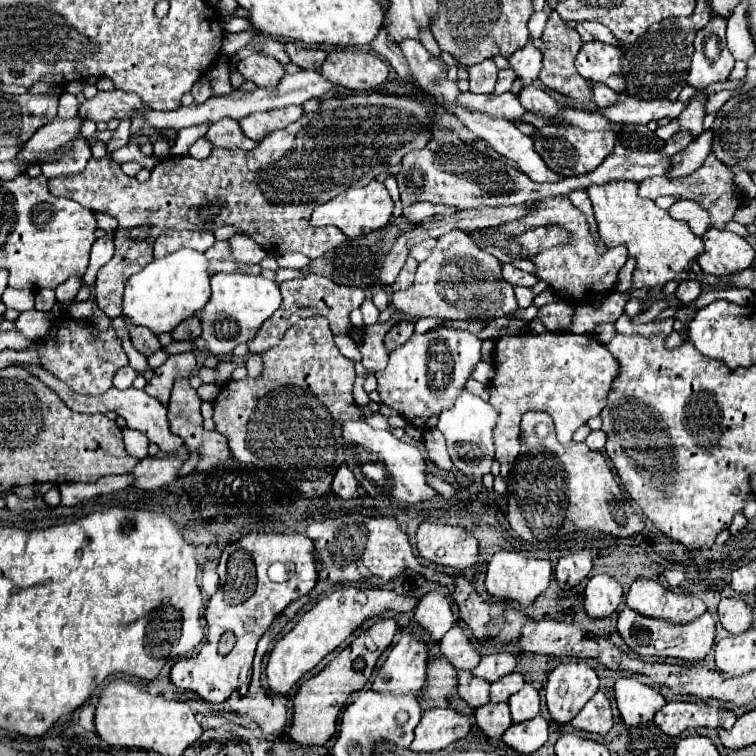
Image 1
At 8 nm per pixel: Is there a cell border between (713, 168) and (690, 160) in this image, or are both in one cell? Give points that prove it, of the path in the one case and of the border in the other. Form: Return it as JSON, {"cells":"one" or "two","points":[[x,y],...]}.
{"cells":"two","points":[[668,177],[676,178],[692,174],[703,166],[705,160],[712,153]]}

